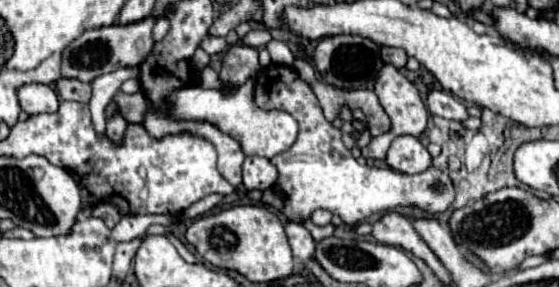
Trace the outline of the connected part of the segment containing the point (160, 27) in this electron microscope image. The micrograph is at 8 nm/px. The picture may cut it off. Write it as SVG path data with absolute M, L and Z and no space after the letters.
M159 17L152 31L153 39L155 41L162 40L166 36L166 33L168 33L169 29L169 19L167 17Z

